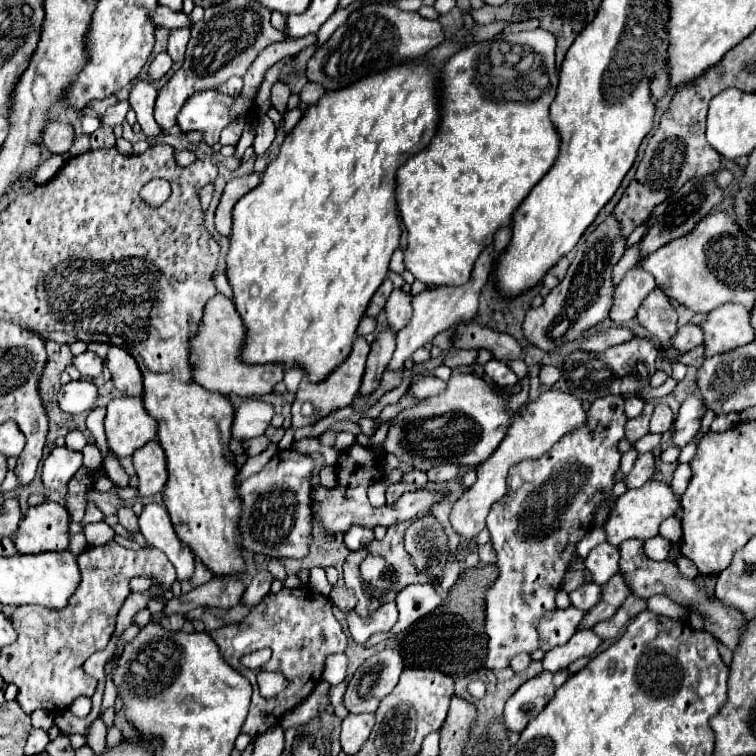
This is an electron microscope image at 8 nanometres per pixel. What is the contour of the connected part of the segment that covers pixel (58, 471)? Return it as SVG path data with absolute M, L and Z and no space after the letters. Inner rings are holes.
M54 448L42 464L42 484L46 490L66 488L82 466L82 454L68 448Z

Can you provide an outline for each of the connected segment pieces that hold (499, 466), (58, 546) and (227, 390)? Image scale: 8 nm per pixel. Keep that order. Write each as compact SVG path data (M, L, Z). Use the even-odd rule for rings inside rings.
M548 390L548 392L540 394L538 400L530 402L524 408L522 416L518 416L518 420L514 420L514 424L510 426L506 440L494 450L494 454L488 460L484 460L482 464L476 466L478 478L470 486L466 496L462 496L460 500L454 502L454 508L450 514L450 524L452 524L454 532L460 536L460 540L470 544L486 528L486 516L488 516L490 506L506 494L506 476L512 466L516 466L528 458L544 456L560 438L564 438L568 432L574 432L586 424L588 424L588 410L584 410L580 398L576 398L568 392Z
M42 502L28 510L14 536L22 554L66 550L70 544L70 514L62 504Z
M216 294L208 300L204 308L202 326L192 340L192 366L194 380L206 390L220 392L224 396L266 396L274 390L274 386L284 378L284 364L248 364L240 358L242 344L246 340L246 326L242 316L238 314L234 302L222 294Z

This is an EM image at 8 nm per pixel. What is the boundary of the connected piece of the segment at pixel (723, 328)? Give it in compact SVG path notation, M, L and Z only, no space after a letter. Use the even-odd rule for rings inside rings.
M724 304L712 310L700 326L706 336L706 356L728 352L754 340L750 312L738 304Z

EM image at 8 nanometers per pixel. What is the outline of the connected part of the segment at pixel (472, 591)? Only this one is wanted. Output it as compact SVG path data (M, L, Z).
M478 564L466 568L458 582L450 588L444 602L430 612L428 616L414 622L408 630L402 632L400 652L406 660L406 666L416 668L434 668L440 672L456 676L466 676L470 672L482 670L486 662L486 592L498 578L496 564Z

